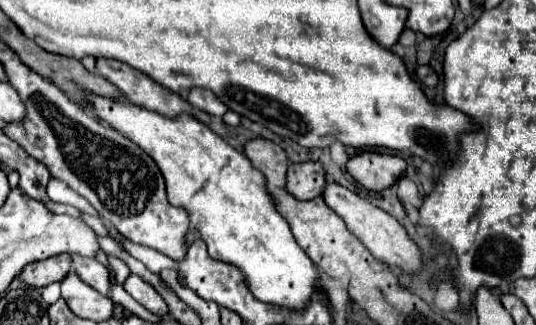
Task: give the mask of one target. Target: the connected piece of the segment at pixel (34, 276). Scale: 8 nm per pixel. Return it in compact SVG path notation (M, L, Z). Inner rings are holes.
M61 253L43 261L35 261L23 269L21 279L29 287L45 287L53 281L61 281L71 271L71 255Z

